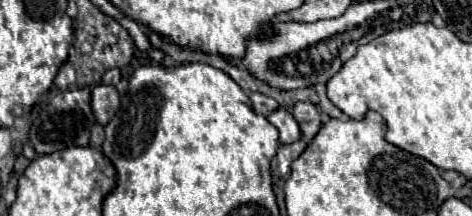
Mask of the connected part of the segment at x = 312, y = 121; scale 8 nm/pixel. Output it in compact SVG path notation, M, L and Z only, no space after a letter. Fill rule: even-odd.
M296 103L294 105L294 111L292 111L292 115L294 115L294 119L296 119L296 123L300 123L300 131L302 131L302 135L304 135L304 139L312 139L316 133L318 133L318 129L320 129L320 111L318 111L318 107L316 105L312 105L312 103Z

